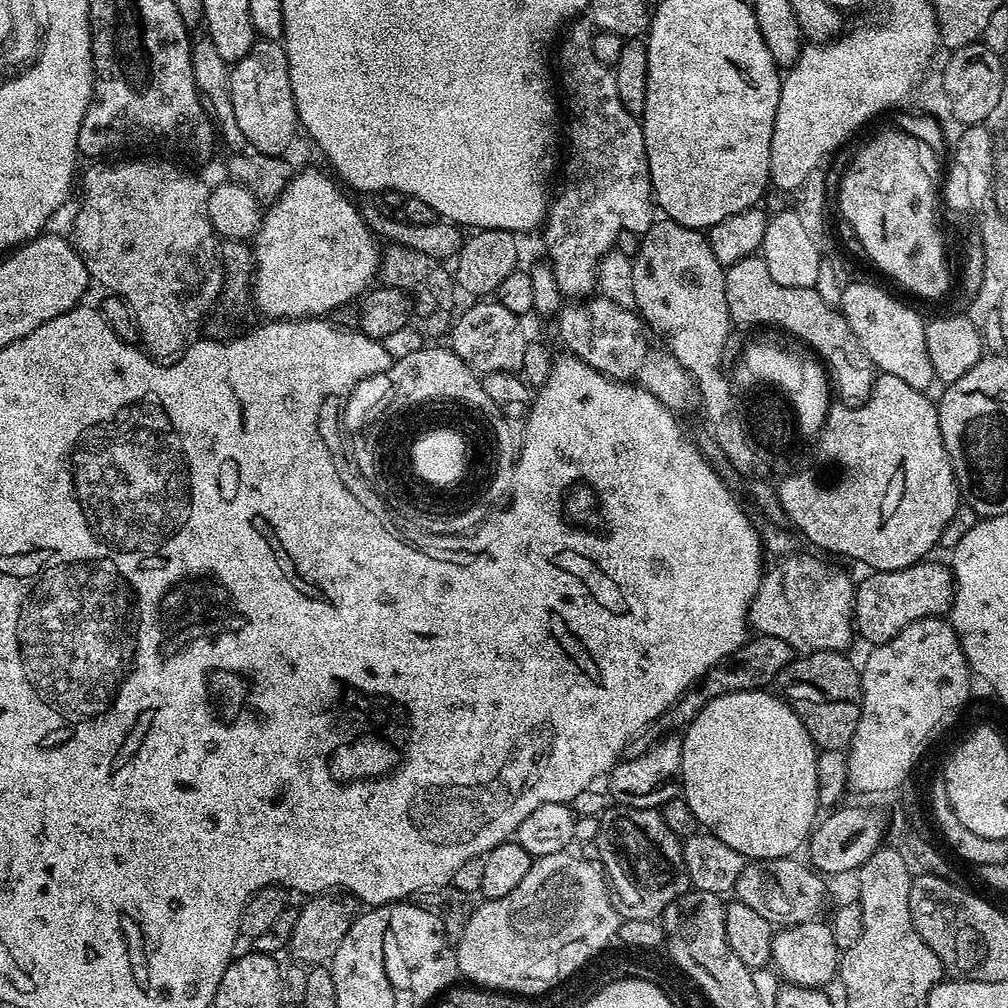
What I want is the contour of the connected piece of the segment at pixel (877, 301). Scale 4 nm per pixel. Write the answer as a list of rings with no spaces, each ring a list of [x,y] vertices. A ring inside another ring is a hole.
[[[845,283],[838,307],[844,313],[850,330],[854,330],[858,342],[862,342],[862,350],[866,350],[873,365],[883,375],[902,378],[906,386],[931,389],[936,375],[926,350],[925,317],[920,317],[910,305],[903,304],[898,297],[891,296],[886,289],[876,284]]]

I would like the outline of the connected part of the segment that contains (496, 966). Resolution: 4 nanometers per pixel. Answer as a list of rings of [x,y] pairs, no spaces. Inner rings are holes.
[[[565,850],[563,852],[555,852],[554,854],[546,854],[545,856],[535,857],[530,866],[529,872],[526,874],[526,878],[522,878],[522,883],[510,890],[510,894],[505,894],[503,898],[494,898],[493,900],[484,900],[477,903],[473,907],[470,914],[470,922],[466,922],[466,930],[462,930],[459,940],[455,941],[454,947],[456,950],[456,966],[461,977],[464,976],[465,981],[471,982],[473,985],[489,990],[499,990],[509,994],[528,994],[524,992],[530,992],[529,994],[547,994],[553,990],[559,989],[560,983],[563,980],[571,981],[573,977],[591,961],[596,958],[596,955],[607,946],[611,940],[617,939],[619,930],[621,915],[616,911],[614,903],[613,893],[610,891],[610,885],[601,869],[597,867],[591,859],[583,860],[580,856],[571,856],[571,851]]]

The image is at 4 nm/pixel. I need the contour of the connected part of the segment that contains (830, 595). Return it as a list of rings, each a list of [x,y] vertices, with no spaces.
[[[819,555],[788,556],[765,571],[760,581],[760,589],[748,606],[748,623],[761,636],[782,638],[794,650],[810,652],[844,652],[847,644],[854,640],[854,613],[856,611],[856,589],[851,580],[840,568],[827,564]]]

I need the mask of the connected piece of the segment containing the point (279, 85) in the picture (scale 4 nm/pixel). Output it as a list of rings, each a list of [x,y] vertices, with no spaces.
[[[257,39],[246,58],[231,65],[228,89],[230,102],[234,102],[234,118],[238,118],[238,130],[242,130],[247,147],[267,156],[283,157],[298,133],[296,103],[283,43]]]

